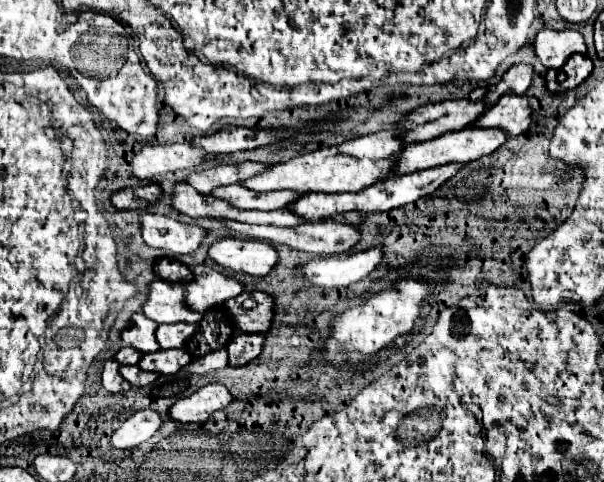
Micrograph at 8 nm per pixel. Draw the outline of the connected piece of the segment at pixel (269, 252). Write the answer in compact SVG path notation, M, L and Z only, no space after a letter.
M222 238L210 248L210 260L220 264L224 270L266 276L280 262L280 256L276 248L266 242Z

